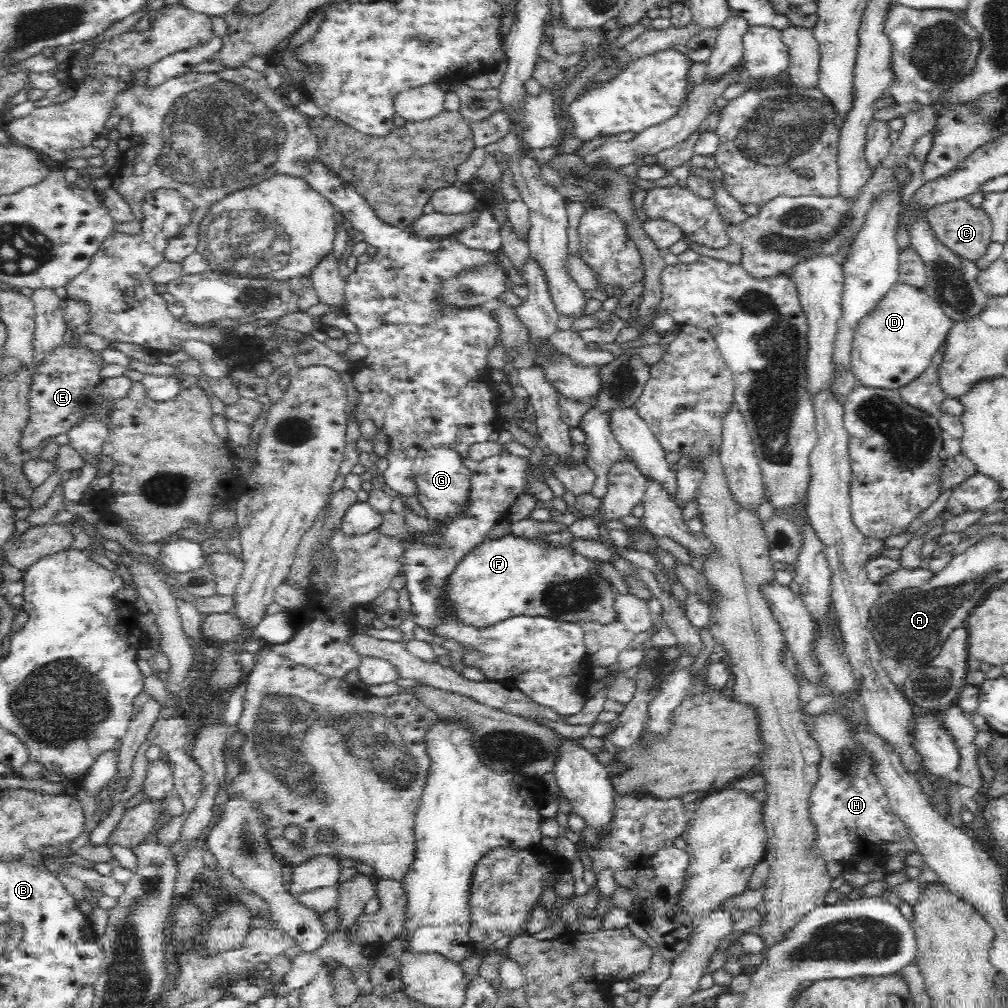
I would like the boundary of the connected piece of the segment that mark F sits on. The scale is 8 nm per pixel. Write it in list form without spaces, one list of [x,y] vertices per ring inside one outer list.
[[[509,533],[506,536],[480,543],[465,554],[448,575],[442,588],[442,602],[445,614],[462,627],[474,627],[478,631],[495,626],[516,616],[544,616],[565,622],[588,621],[602,625],[618,621],[614,611],[614,592],[610,583],[602,577],[596,563],[578,554],[572,548],[547,548],[535,540],[521,538]]]

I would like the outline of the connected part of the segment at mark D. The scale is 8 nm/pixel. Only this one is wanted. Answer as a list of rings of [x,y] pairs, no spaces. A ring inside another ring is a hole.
[[[896,281],[895,285],[869,310],[857,324],[851,342],[851,370],[858,382],[871,387],[897,390],[920,376],[931,364],[936,352],[946,342],[948,332],[955,320],[944,313],[936,298],[926,292],[926,288],[914,286],[906,281]]]

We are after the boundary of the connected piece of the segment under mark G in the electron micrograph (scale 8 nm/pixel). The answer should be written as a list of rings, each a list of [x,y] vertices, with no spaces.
[[[446,443],[420,449],[413,460],[411,468],[417,489],[416,498],[424,508],[425,517],[431,523],[448,524],[456,518],[468,514],[470,506],[470,469],[464,465],[460,453]]]

